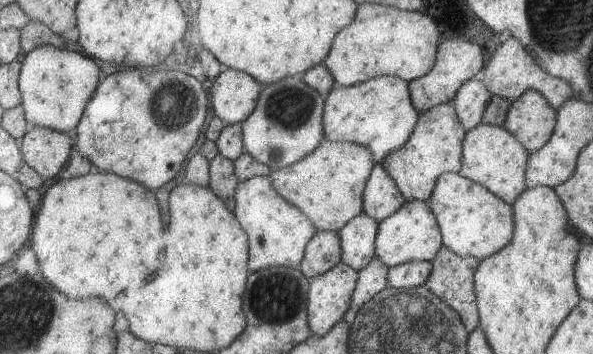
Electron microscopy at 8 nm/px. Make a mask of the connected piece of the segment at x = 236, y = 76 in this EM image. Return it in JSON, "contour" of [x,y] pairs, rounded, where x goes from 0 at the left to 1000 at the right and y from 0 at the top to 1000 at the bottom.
{"contour":[[[381,192],[356,251],[359,314],[383,350],[408,350],[430,316],[445,243],[425,209]]]}

